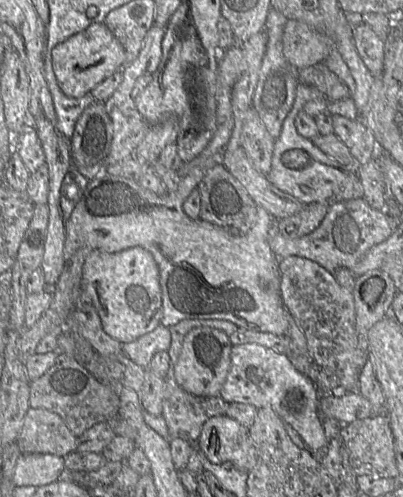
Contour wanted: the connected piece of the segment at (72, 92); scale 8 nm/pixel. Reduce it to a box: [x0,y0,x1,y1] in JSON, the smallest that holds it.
[51,23,125,98]

